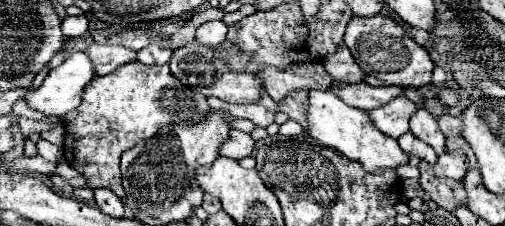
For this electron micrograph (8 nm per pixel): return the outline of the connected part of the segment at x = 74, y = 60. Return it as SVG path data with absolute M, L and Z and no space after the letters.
M72 52L62 66L52 68L44 82L28 92L24 100L34 112L46 116L64 116L74 110L84 94L84 86L92 80L92 62L84 52Z

